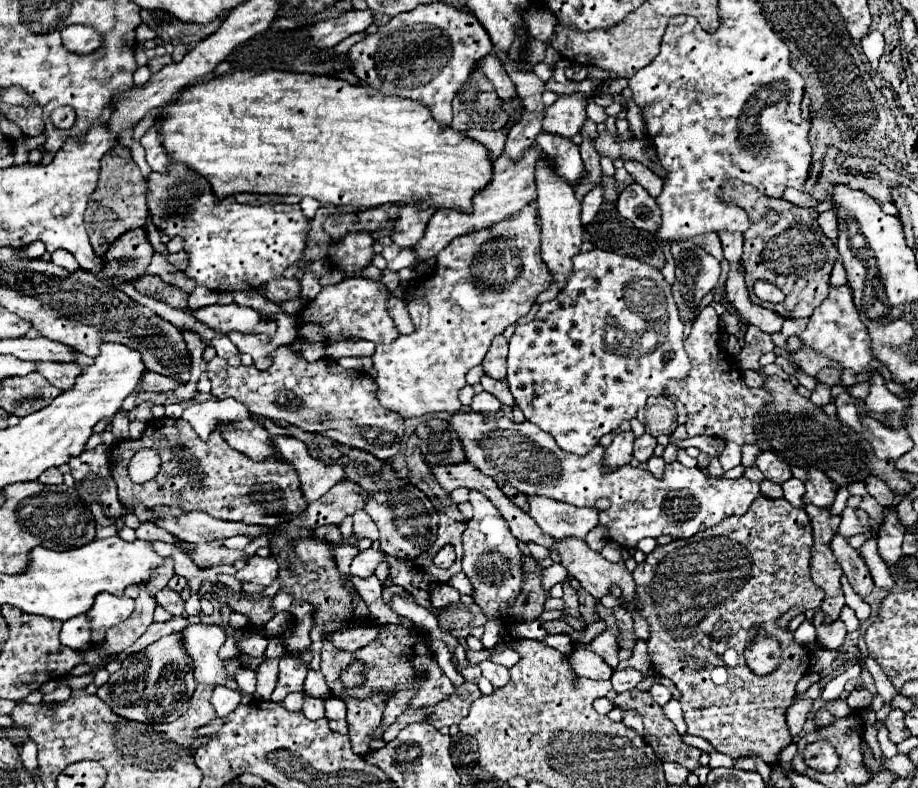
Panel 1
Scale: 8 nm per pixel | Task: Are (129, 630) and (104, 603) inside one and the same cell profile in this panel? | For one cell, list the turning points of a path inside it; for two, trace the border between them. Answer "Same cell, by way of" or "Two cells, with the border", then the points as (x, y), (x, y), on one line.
Two cells, with the border (95, 646), (104, 644), (106, 633), (131, 616), (134, 610), (134, 600)

